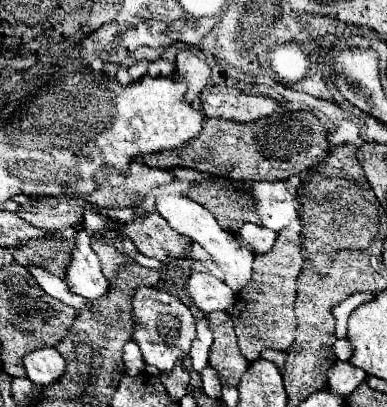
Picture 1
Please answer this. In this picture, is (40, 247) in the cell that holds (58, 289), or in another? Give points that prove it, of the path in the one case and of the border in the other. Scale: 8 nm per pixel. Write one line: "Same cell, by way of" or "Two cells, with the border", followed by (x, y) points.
Two cells, with the border (27, 267), (30, 265), (35, 265), (36, 267), (44, 268), (45, 270), (51, 272), (51, 274), (54, 274), (55, 276), (64, 279)

